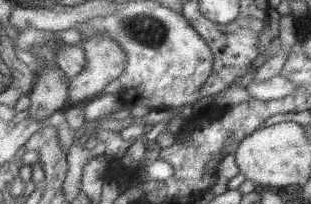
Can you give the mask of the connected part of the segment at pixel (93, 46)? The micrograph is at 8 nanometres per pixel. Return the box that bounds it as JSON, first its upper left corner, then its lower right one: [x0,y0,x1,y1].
[67,34,124,105]

